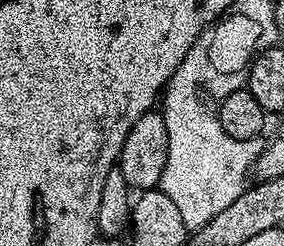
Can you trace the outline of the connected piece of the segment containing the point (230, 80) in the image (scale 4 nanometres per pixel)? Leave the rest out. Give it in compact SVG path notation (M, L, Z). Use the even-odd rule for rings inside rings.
M243 18L231 19L214 32L206 27L163 88L159 110L167 125L167 161L163 165L159 190L171 197L188 229L207 225L211 217L223 213L235 197L245 192L253 165L265 150L264 138L227 137L217 120L216 110L205 100L205 91L220 101L223 96L246 86L247 69L241 63L253 45L255 34L257 27Z

